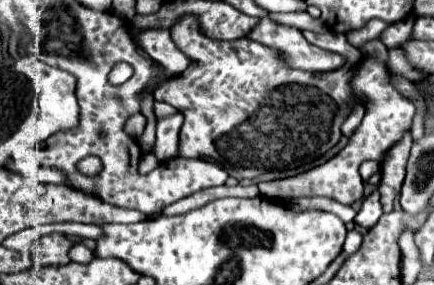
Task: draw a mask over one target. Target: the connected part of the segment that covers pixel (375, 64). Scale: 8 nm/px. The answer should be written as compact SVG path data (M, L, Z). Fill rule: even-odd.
M365 57L358 65L355 76L351 78L351 86L355 94L361 98L365 106L365 118L359 128L349 138L347 146L327 160L325 164L311 168L303 174L265 182L265 196L269 198L301 198L301 196L327 196L341 204L353 204L363 198L363 180L359 176L359 166L363 160L383 160L383 156L403 138L407 130L411 130L413 118L417 114L417 106L413 100L403 96L389 78L386 65L373 57Z

